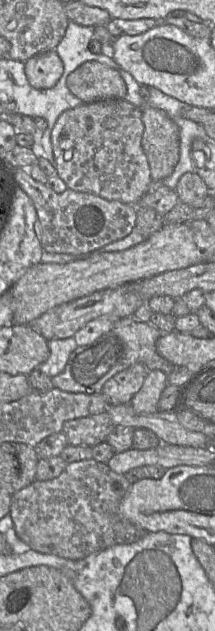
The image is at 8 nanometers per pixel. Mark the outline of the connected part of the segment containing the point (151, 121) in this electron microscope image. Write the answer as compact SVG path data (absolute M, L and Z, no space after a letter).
M141 108L144 132L142 149L147 157L153 183L162 184L169 177L180 157L177 124L161 109Z

